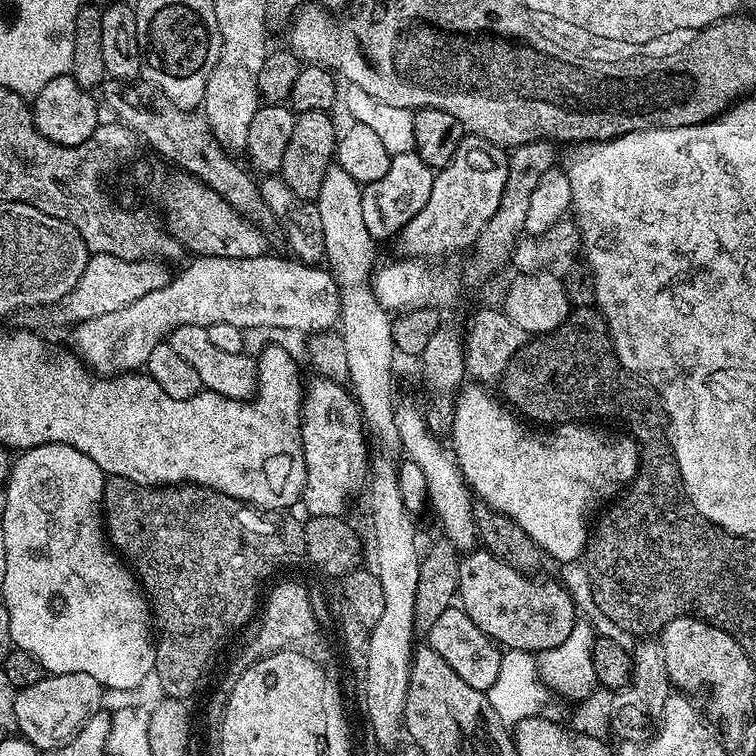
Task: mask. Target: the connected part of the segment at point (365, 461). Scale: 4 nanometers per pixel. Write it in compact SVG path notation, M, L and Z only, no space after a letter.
M317 375L316 380L308 380L304 389L304 407L300 413L300 437L306 462L306 482L302 504L308 507L308 516L321 513L333 513L338 516L344 512L352 491L363 482L370 468L370 450L364 446L366 426L351 391L341 381L327 380L325 376Z

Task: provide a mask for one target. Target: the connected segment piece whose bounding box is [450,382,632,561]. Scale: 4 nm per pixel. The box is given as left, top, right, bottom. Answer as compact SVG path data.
M472 382L461 387L455 397L451 451L464 480L485 505L516 522L538 548L543 549L545 557L579 561L588 545L587 532L582 530L582 521L589 521L588 507L596 504L599 496L619 487L626 478L632 459L630 446L619 440L597 438L595 433L574 430L571 426L554 434L536 434L515 411L509 410L499 399L496 401L484 388L487 387Z

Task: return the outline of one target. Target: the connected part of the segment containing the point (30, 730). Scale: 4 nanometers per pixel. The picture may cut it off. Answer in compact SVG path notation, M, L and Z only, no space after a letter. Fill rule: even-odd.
M48 674L44 679L34 682L34 686L26 686L15 693L12 700L12 716L16 719L15 731L28 740L37 750L62 747L75 738L87 720L101 711L100 699L106 695L98 678L90 678L90 674Z

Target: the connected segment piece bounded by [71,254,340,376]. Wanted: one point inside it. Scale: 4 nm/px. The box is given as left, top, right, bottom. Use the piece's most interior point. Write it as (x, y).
(266, 291)

